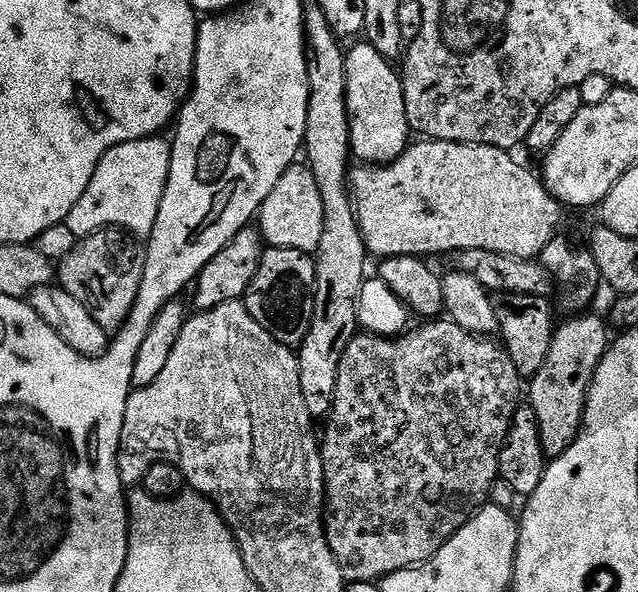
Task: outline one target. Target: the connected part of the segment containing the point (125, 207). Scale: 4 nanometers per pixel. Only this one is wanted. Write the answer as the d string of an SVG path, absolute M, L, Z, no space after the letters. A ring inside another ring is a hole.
M156 135L140 141L121 143L103 156L101 163L97 163L97 171L93 171L93 179L89 179L89 187L85 187L85 195L77 199L77 207L73 207L73 211L69 211L67 216L65 223L69 231L73 231L75 238L82 239L90 233L108 227L126 231L128 234L136 233L137 236L143 237L142 239L150 238L153 223L157 223L157 211L161 211L161 199L165 195L171 166L171 141L162 141L163 139L162 136Z

